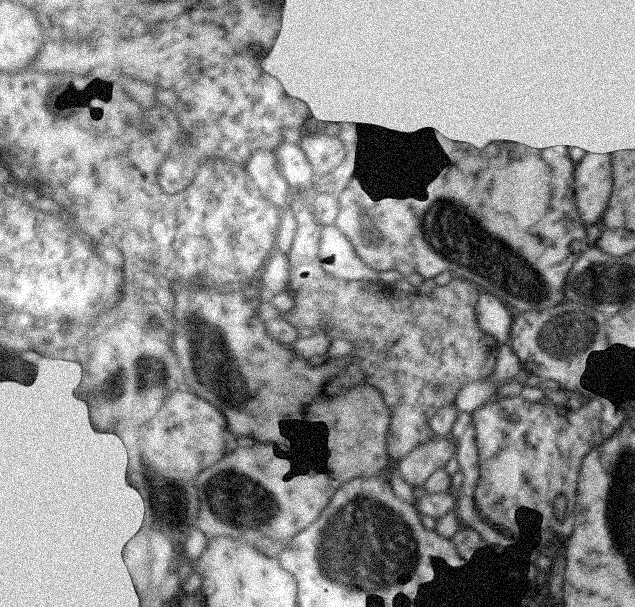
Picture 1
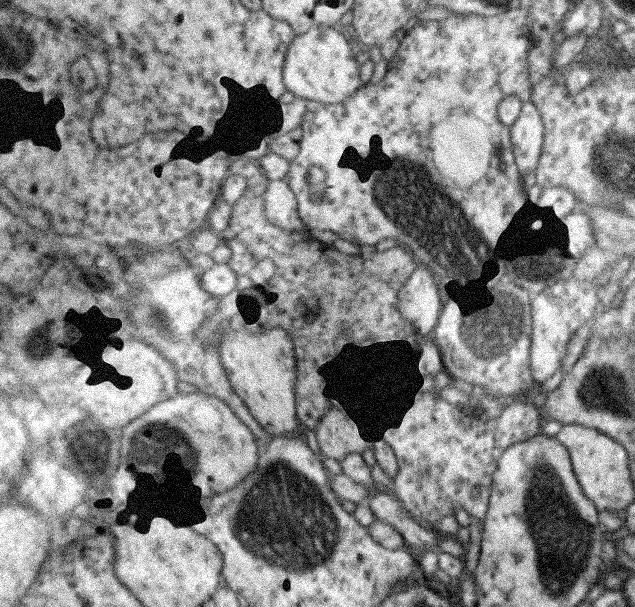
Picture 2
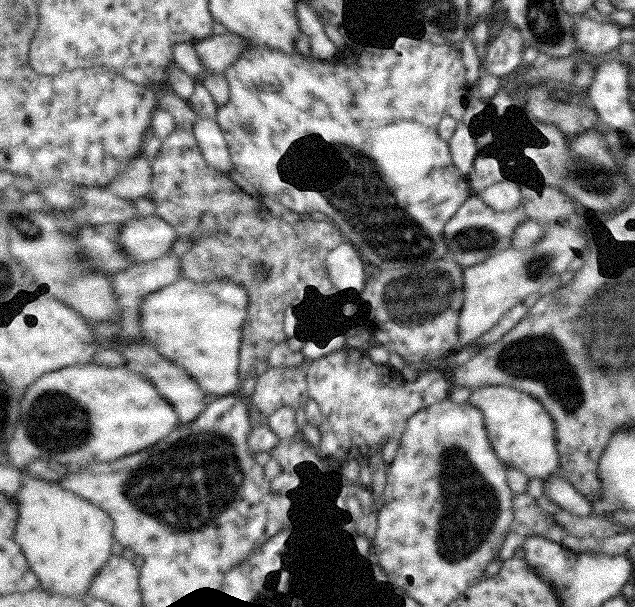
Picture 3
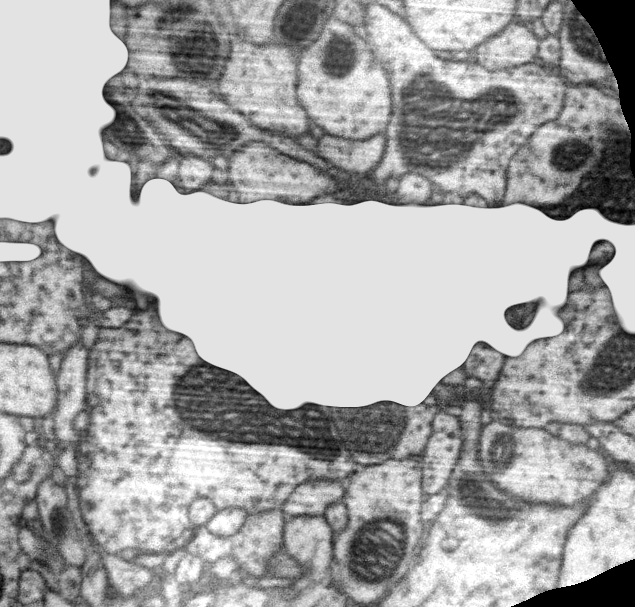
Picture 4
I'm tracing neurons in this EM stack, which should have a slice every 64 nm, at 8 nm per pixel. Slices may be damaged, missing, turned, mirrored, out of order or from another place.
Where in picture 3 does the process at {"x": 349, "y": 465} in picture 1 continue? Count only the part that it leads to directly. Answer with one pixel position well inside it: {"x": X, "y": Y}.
{"x": 202, "y": 322}

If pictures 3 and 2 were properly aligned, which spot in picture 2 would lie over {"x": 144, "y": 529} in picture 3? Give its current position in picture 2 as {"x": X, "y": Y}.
{"x": 253, "y": 571}

